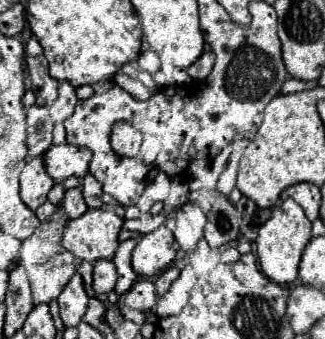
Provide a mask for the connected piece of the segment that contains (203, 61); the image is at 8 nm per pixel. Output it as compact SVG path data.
M204 51L204 55L200 55L200 59L192 63L192 67L188 67L188 75L192 75L194 79L206 79L212 71L212 65L214 65L214 55Z

